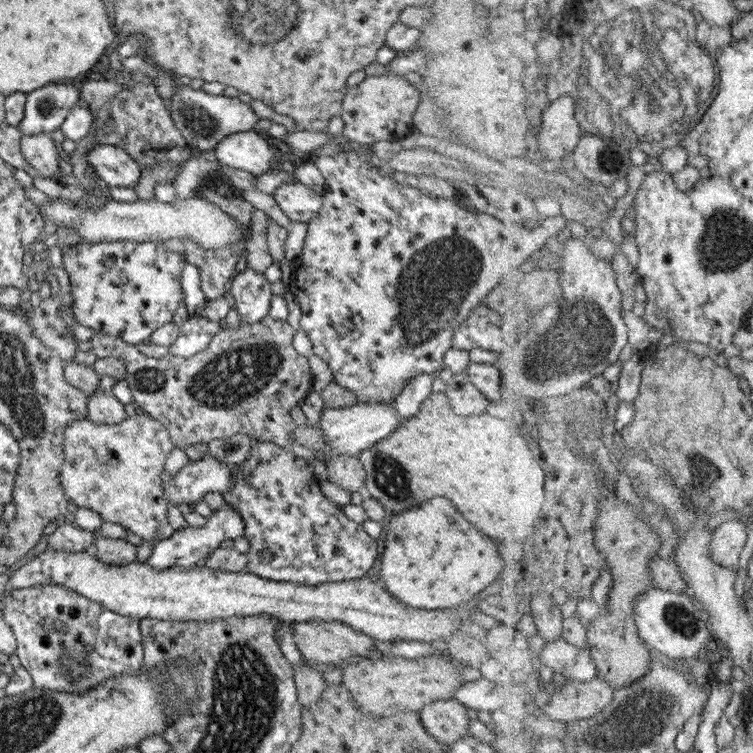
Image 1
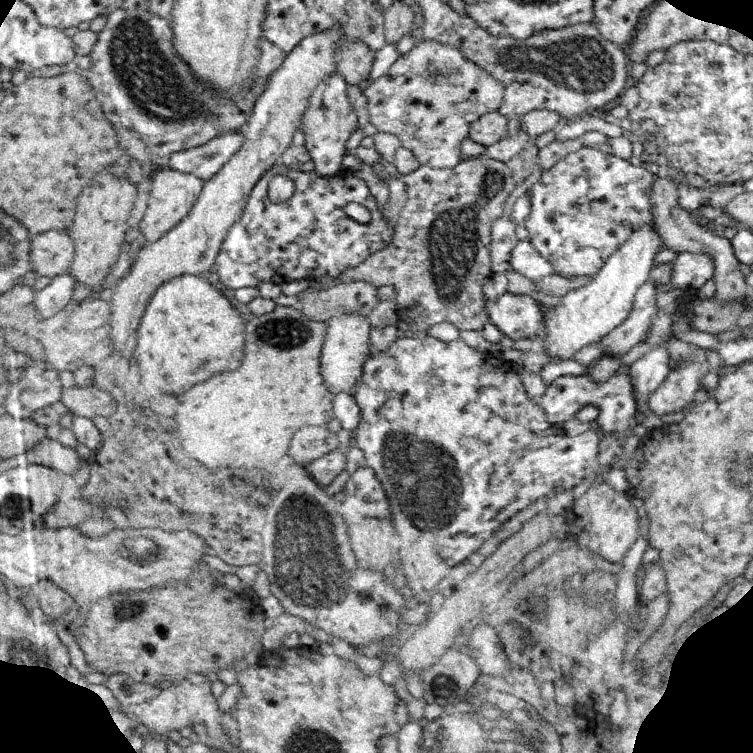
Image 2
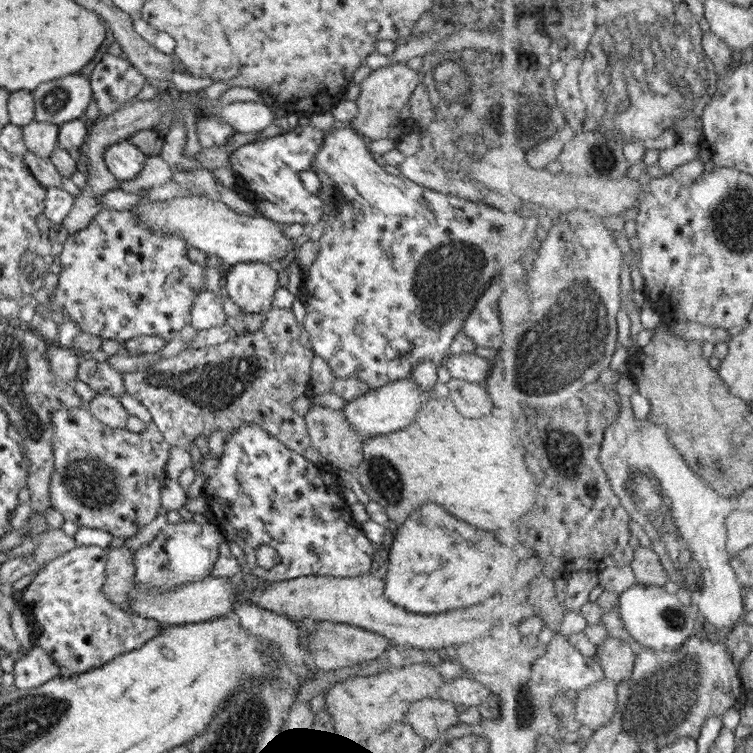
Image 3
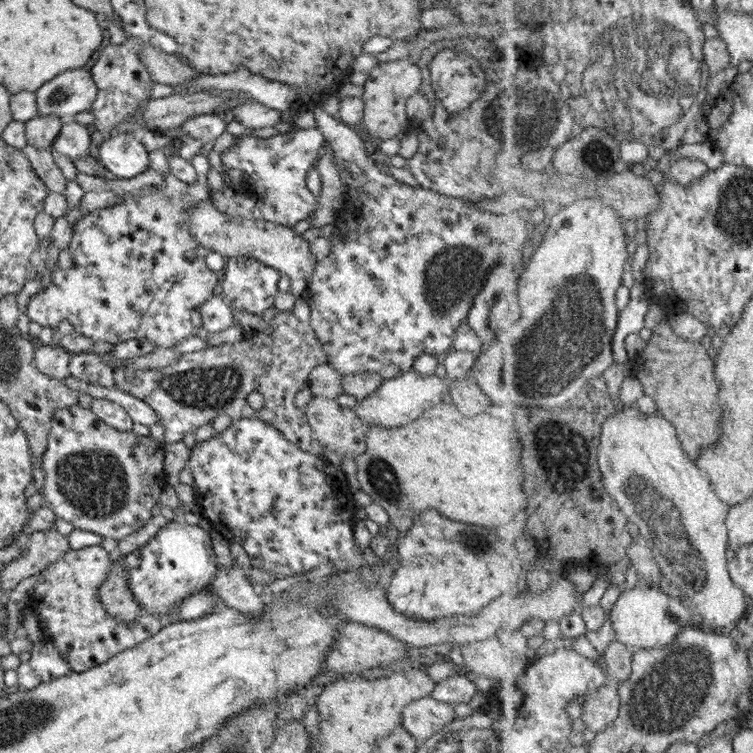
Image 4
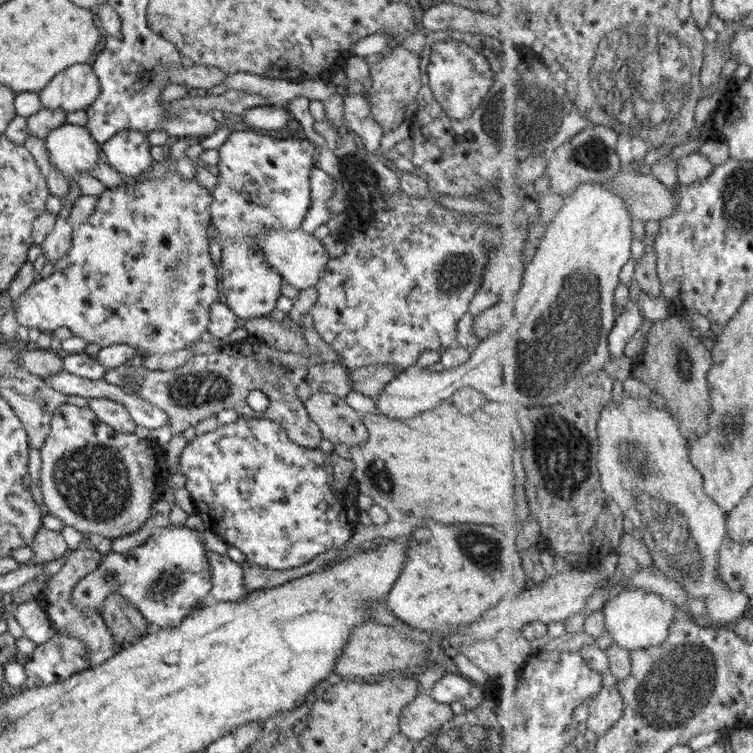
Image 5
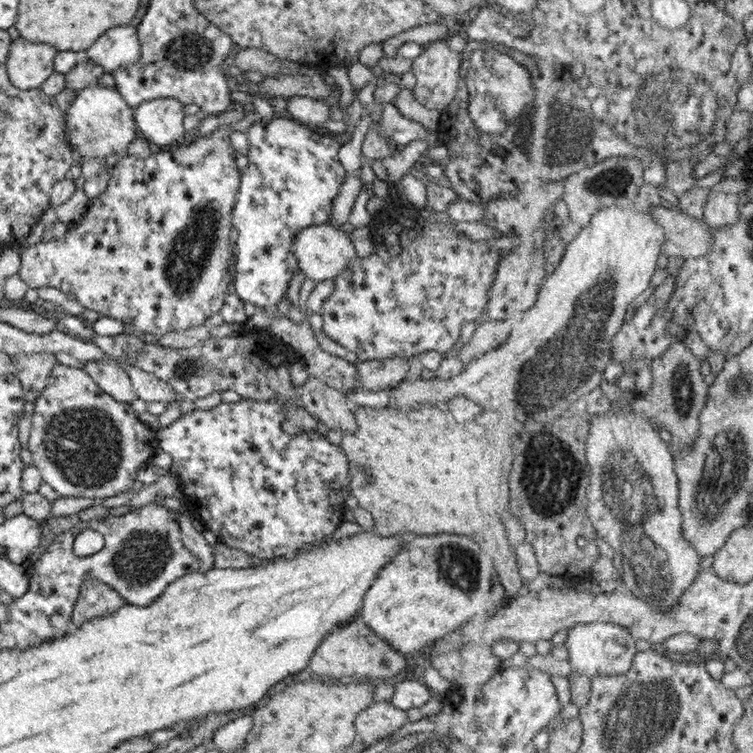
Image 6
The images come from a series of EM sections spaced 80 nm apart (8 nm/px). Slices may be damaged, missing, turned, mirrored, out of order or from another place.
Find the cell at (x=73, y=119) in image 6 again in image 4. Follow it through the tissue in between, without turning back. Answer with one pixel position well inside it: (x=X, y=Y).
(x=73, y=141)

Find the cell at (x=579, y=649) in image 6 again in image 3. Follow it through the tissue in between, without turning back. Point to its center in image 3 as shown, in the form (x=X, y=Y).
(x=658, y=621)

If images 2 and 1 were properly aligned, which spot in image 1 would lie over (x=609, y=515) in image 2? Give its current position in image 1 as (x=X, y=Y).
(x=375, y=106)

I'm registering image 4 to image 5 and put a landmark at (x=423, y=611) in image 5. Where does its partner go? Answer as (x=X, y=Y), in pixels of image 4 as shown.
(x=423, y=611)

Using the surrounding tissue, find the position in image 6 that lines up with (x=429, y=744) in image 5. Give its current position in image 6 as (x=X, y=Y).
(x=384, y=748)

